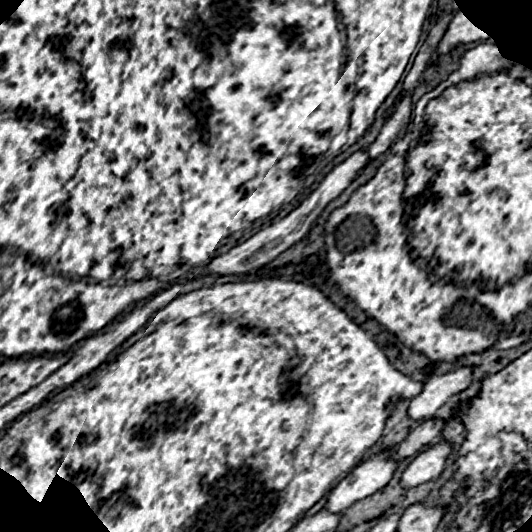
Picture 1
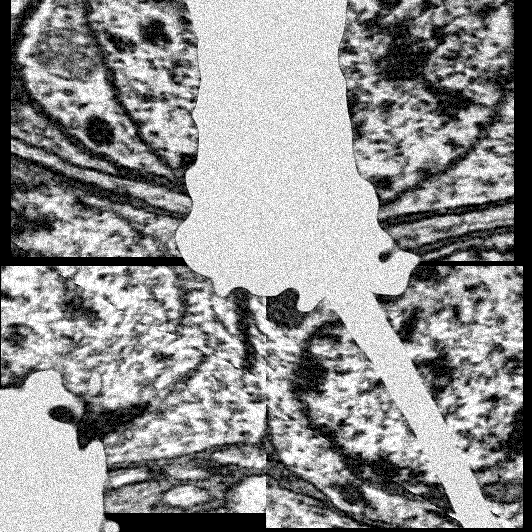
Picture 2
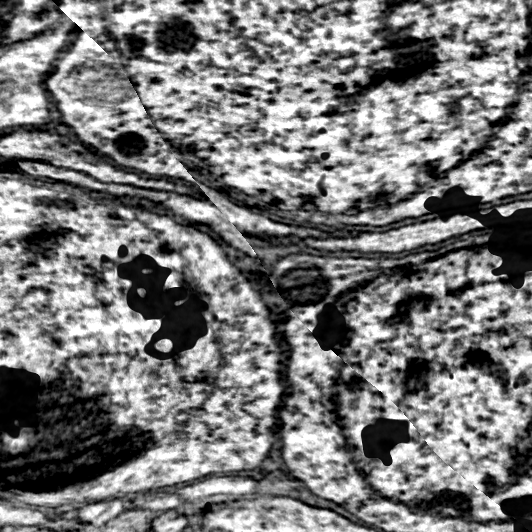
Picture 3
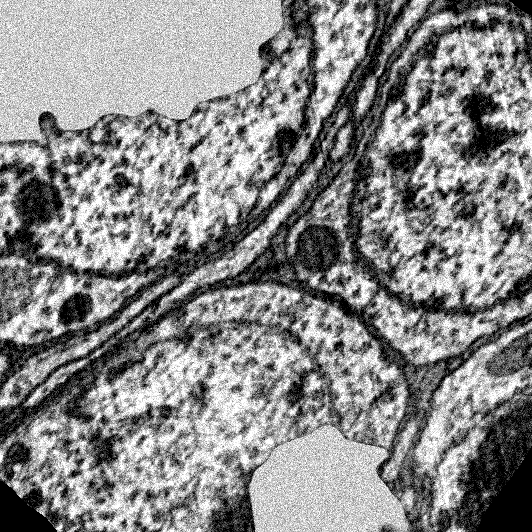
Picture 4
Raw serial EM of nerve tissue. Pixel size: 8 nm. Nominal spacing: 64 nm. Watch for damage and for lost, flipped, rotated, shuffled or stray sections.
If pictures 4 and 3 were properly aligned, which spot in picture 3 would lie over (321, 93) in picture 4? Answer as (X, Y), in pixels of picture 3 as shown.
(432, 190)

